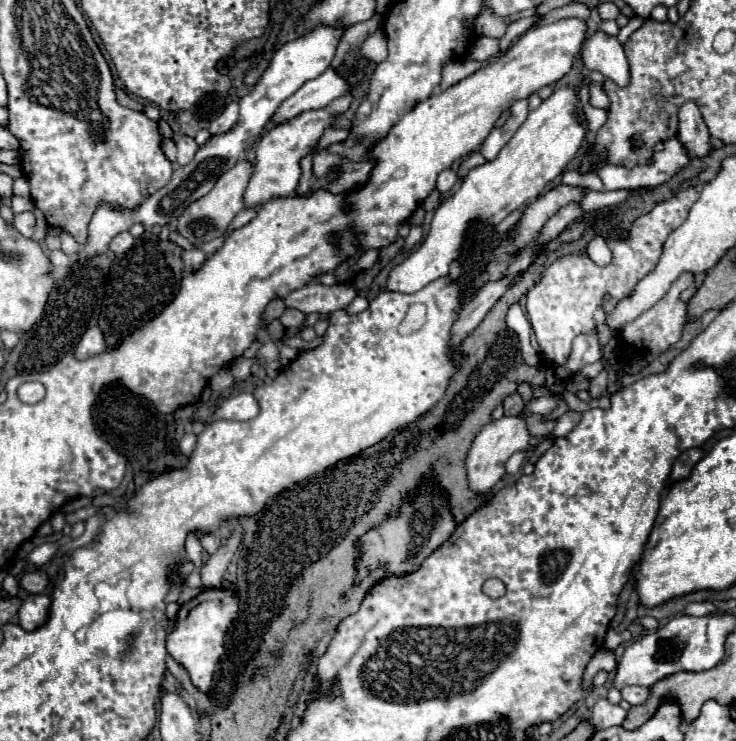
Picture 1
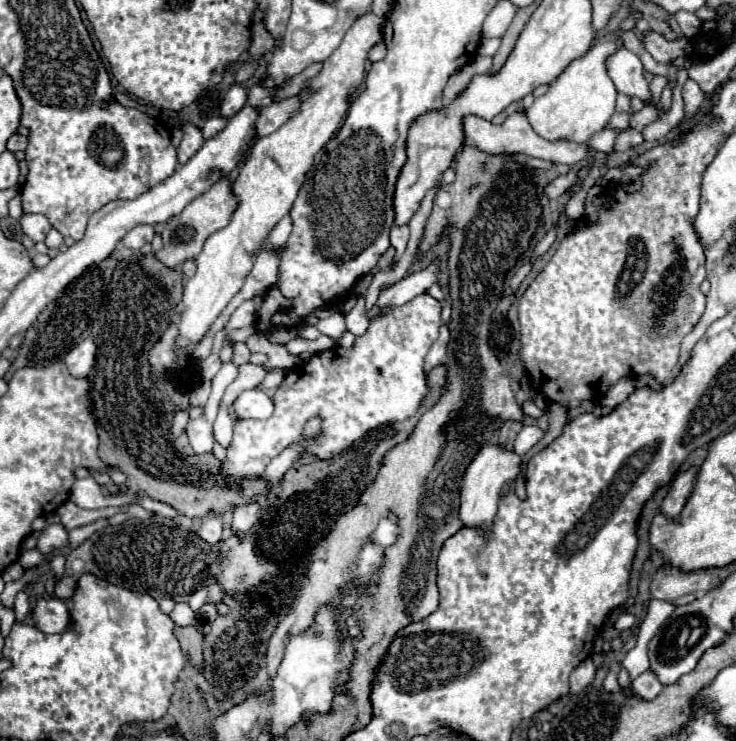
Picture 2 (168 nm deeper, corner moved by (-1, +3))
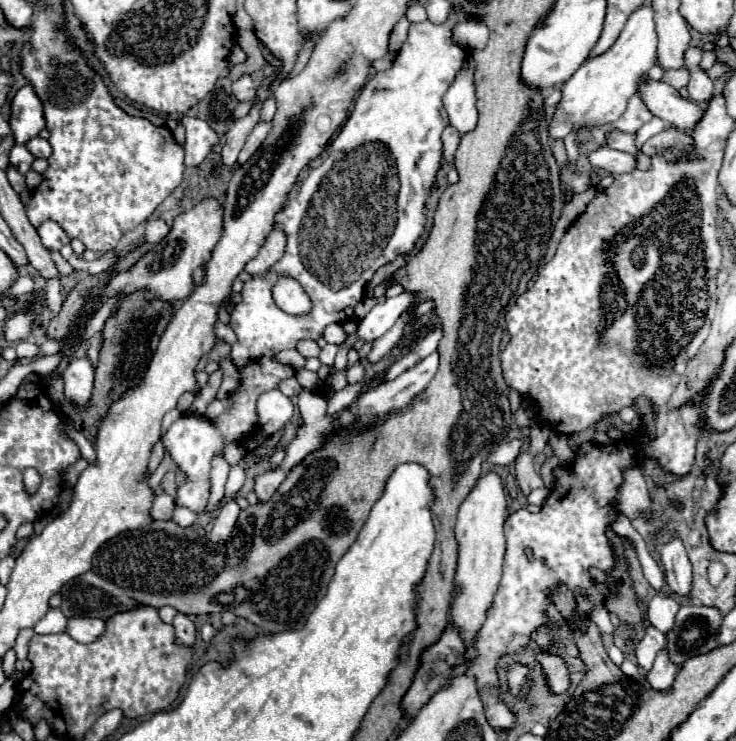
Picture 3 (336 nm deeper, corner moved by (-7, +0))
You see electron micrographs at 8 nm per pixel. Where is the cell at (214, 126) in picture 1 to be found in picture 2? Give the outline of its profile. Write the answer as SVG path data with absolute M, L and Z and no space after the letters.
M233 85L221 103L221 117L225 119L233 117L243 107L245 99L247 99L247 91L241 85Z

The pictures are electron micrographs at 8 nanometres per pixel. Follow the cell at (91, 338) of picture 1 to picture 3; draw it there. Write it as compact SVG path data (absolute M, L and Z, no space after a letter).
M73 358L63 372L63 394L69 400L69 404L85 408L89 404L91 392L93 392L93 376L95 368L87 358Z

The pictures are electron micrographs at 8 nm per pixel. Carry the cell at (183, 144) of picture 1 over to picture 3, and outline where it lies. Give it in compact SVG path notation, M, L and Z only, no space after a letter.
M183 116L181 124L187 130L185 142L185 166L199 166L213 146L219 144L219 134L201 118Z

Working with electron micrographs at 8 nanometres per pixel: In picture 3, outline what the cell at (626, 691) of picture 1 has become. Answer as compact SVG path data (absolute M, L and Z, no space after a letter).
M663 648L655 658L653 668L647 674L647 680L655 690L667 690L667 688L671 688L675 674L677 674L677 666L669 660L667 648Z

